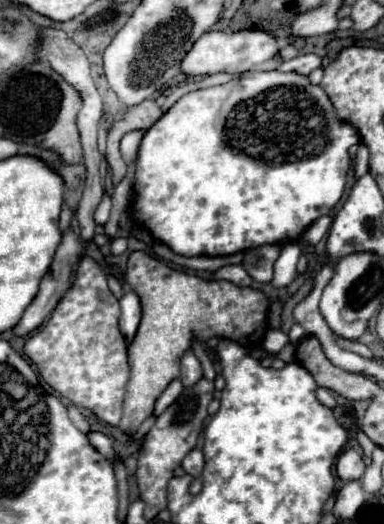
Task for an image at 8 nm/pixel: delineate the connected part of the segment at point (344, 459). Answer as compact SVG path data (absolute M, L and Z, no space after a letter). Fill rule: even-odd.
M353 448L341 452L339 458L337 458L337 466L335 468L337 468L337 476L343 482L361 478L363 472L365 472L365 464L363 464L363 458L361 458L361 452L353 450Z

